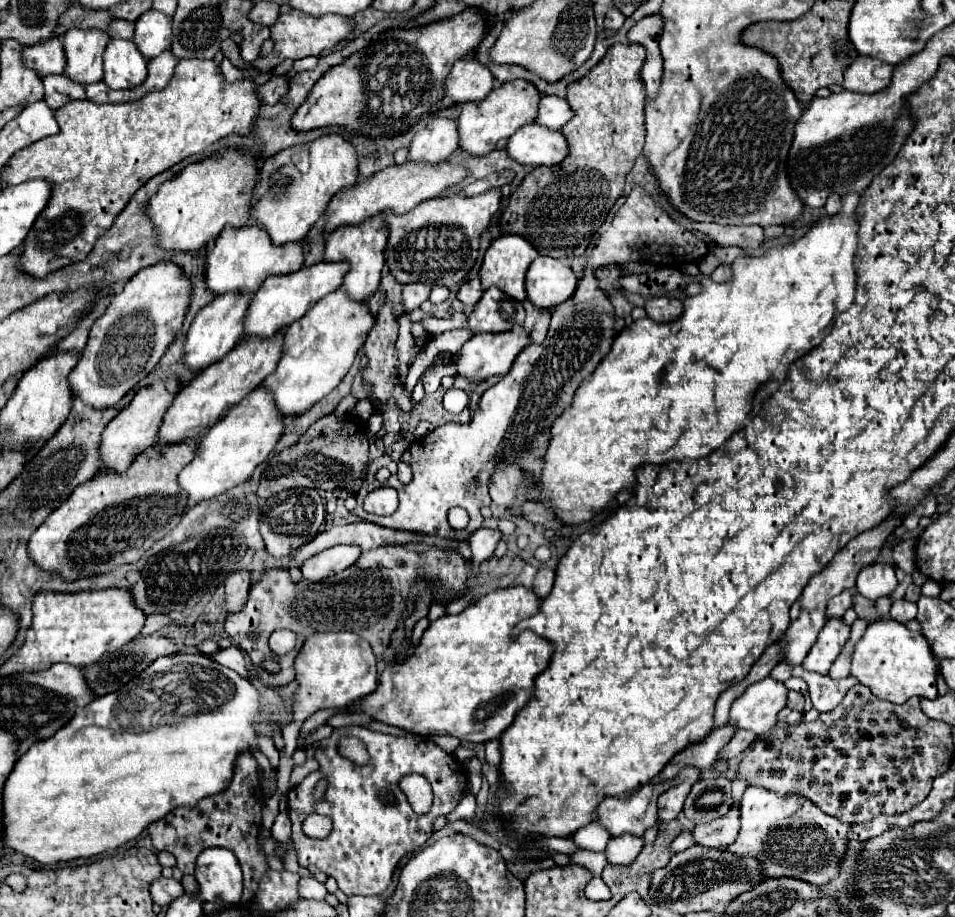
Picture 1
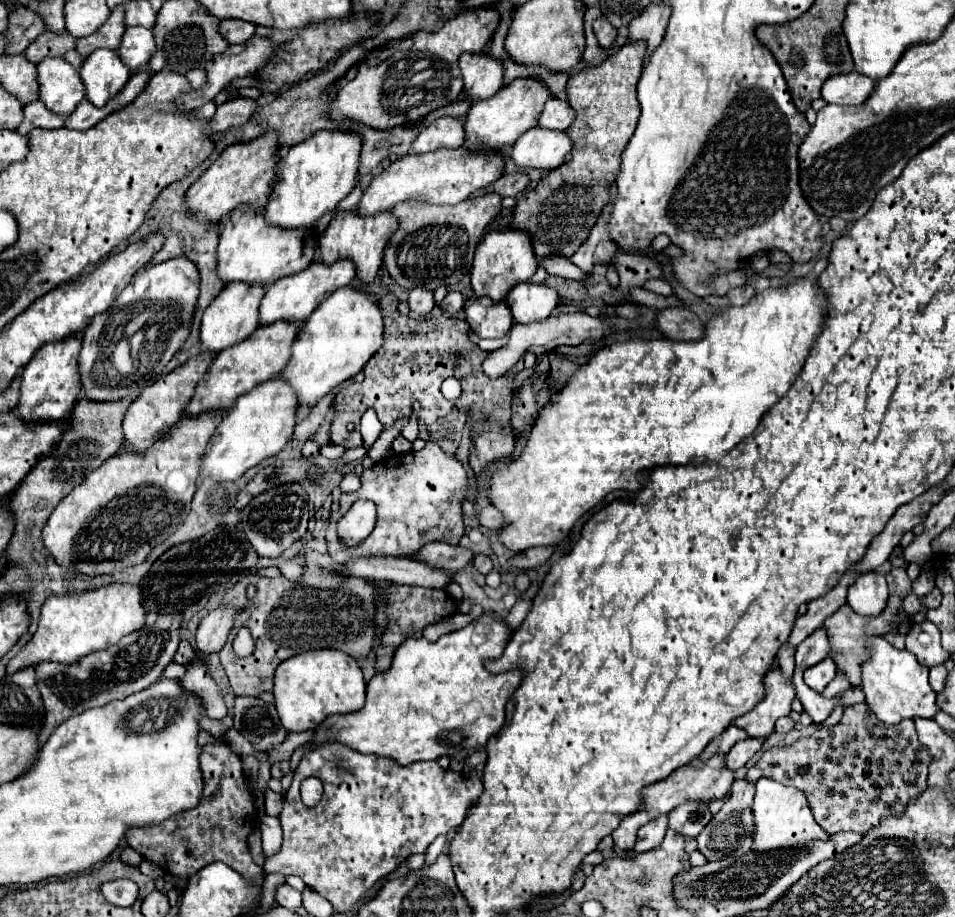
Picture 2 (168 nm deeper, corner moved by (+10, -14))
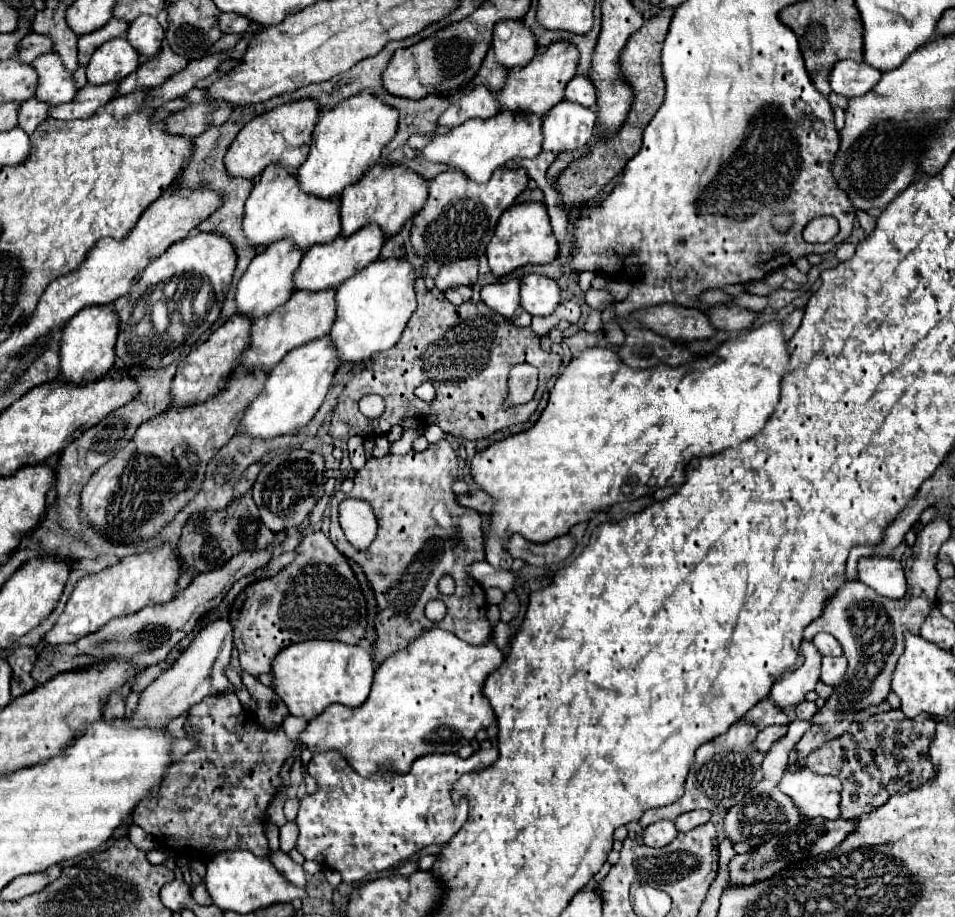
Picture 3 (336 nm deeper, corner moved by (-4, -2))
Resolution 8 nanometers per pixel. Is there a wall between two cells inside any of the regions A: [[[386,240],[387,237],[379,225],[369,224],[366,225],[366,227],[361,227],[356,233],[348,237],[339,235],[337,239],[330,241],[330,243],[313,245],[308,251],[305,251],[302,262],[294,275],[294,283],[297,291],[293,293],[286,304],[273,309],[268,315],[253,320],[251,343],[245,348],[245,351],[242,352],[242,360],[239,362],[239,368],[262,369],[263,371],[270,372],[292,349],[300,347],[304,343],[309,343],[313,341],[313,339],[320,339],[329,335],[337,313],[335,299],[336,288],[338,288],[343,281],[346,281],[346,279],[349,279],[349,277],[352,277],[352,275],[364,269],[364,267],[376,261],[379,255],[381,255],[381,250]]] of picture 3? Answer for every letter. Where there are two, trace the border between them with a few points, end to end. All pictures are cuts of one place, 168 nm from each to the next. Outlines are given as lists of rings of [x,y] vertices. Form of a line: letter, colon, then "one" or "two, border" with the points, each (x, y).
A: two, border (297, 290), (321, 290), (329, 287), (335, 290)

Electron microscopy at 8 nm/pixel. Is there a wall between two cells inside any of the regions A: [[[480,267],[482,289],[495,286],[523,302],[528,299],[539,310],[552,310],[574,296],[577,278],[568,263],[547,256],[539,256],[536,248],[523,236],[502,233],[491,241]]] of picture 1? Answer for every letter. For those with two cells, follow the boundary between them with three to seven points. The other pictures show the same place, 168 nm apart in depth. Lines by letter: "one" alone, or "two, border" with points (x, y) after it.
A: two, border (539, 256), (525, 271), (524, 290), (527, 298)

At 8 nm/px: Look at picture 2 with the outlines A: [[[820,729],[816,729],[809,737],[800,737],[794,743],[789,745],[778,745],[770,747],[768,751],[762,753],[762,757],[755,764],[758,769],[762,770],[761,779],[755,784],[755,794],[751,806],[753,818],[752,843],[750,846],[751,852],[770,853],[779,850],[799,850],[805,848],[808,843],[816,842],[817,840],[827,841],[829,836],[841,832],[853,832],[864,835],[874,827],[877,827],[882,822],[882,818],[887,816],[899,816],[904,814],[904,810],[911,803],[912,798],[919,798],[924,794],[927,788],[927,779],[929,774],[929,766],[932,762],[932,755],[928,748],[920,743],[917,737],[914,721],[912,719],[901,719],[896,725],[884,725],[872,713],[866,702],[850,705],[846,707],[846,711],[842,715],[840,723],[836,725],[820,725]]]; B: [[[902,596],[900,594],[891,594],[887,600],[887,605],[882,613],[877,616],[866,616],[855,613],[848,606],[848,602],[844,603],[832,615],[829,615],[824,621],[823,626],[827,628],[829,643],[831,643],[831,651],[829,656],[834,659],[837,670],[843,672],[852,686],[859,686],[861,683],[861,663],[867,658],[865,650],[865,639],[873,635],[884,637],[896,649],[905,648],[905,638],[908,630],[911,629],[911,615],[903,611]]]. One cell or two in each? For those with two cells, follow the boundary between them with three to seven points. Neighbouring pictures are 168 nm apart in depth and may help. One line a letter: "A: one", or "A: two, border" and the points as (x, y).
A: two, border (762, 776), (801, 790), (814, 821), (829, 835)
B: one

